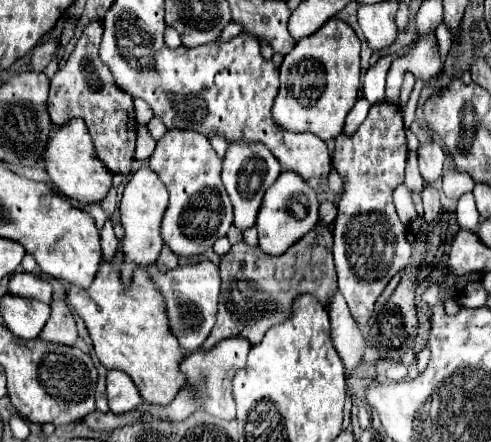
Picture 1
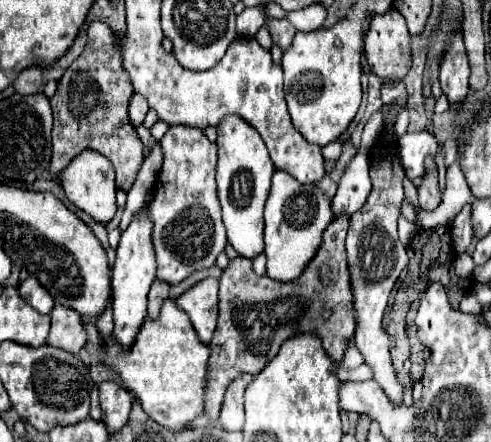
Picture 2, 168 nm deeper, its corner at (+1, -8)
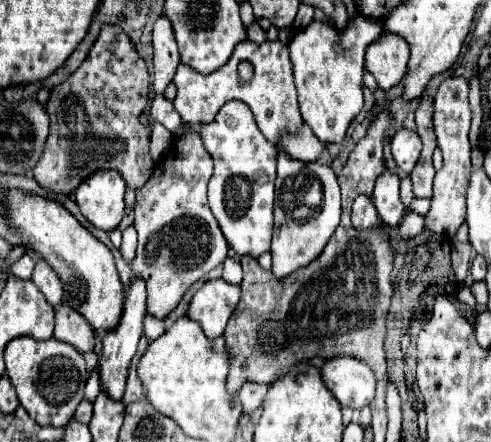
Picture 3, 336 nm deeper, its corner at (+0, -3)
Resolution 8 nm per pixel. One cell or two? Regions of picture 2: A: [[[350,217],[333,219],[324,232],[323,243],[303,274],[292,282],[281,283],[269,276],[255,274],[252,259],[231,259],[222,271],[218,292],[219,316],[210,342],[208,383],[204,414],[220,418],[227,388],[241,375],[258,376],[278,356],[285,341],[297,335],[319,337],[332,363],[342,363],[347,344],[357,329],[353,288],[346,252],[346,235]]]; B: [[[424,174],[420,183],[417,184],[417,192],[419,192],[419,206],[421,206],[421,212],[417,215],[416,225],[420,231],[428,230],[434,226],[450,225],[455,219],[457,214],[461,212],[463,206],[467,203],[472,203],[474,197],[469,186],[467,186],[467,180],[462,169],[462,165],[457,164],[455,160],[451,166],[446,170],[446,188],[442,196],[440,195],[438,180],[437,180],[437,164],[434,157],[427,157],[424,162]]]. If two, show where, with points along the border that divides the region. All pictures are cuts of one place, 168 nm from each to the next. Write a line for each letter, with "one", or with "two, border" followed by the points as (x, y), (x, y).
A: one
B: two, border (441, 196), (438, 204), (432, 209), (421, 209)

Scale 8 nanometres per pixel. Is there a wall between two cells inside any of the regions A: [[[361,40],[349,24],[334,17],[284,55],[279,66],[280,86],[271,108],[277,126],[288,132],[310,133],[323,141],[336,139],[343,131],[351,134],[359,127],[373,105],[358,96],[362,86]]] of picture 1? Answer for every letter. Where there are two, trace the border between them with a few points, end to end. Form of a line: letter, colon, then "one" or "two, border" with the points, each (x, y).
A: two, border (359, 98), (347, 114), (343, 130)

